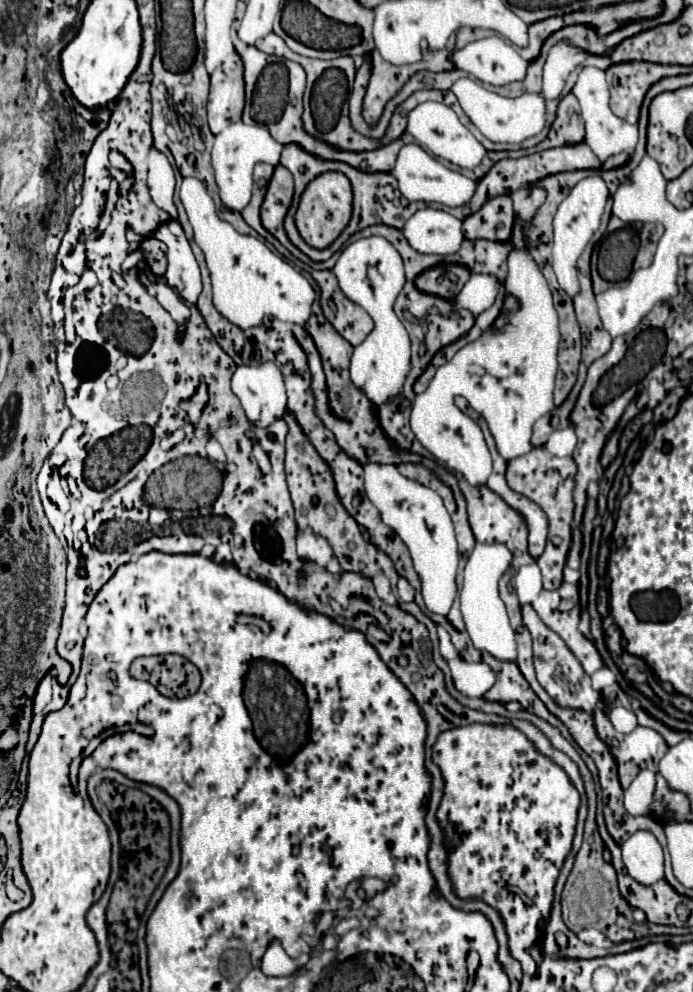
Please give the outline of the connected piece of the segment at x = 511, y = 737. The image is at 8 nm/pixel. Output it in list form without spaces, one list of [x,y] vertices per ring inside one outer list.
[[[470,724],[470,726],[460,726],[460,728],[452,728],[446,730],[438,736],[434,748],[432,748],[432,762],[436,766],[440,766],[442,778],[444,778],[444,796],[442,802],[438,806],[436,818],[440,828],[444,830],[444,834],[452,834],[456,832],[460,842],[456,842],[454,846],[450,846],[448,850],[448,878],[452,882],[454,894],[458,898],[478,898],[482,902],[486,902],[488,906],[496,908],[498,914],[502,916],[504,924],[506,924],[506,934],[508,934],[508,948],[510,948],[510,956],[516,958],[520,964],[532,964],[532,944],[542,944],[542,934],[544,934],[544,922],[548,920],[550,914],[550,904],[554,898],[554,882],[558,878],[560,866],[564,862],[564,858],[568,856],[570,848],[572,848],[572,838],[574,838],[574,828],[576,828],[576,814],[578,814],[578,804],[580,804],[580,796],[576,792],[576,788],[572,786],[572,782],[568,780],[566,772],[556,766],[550,758],[542,756],[536,752],[536,748],[532,746],[532,742],[528,742],[528,738],[518,732],[512,726],[488,726],[488,724]]]

